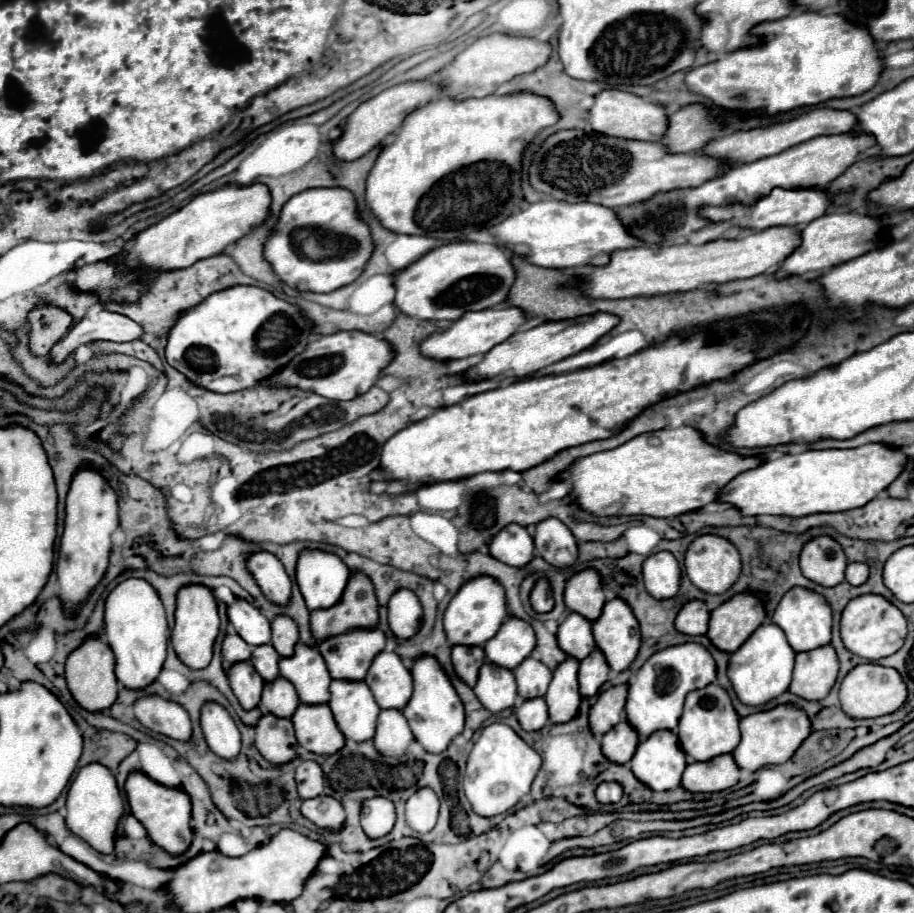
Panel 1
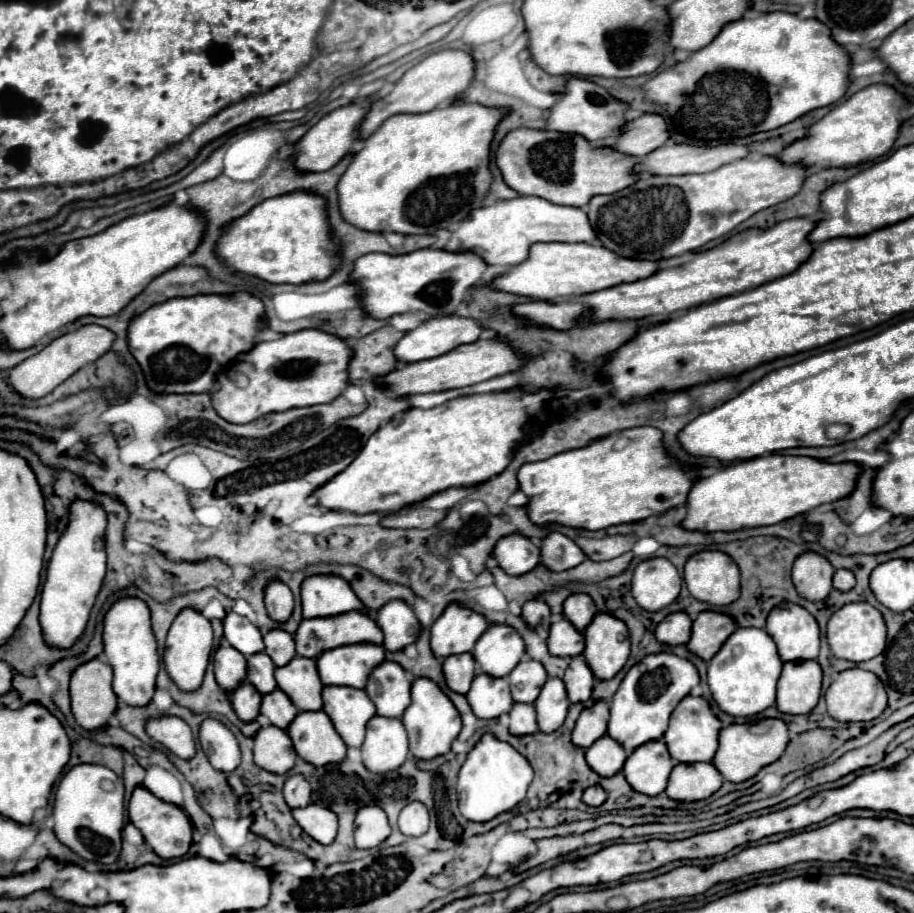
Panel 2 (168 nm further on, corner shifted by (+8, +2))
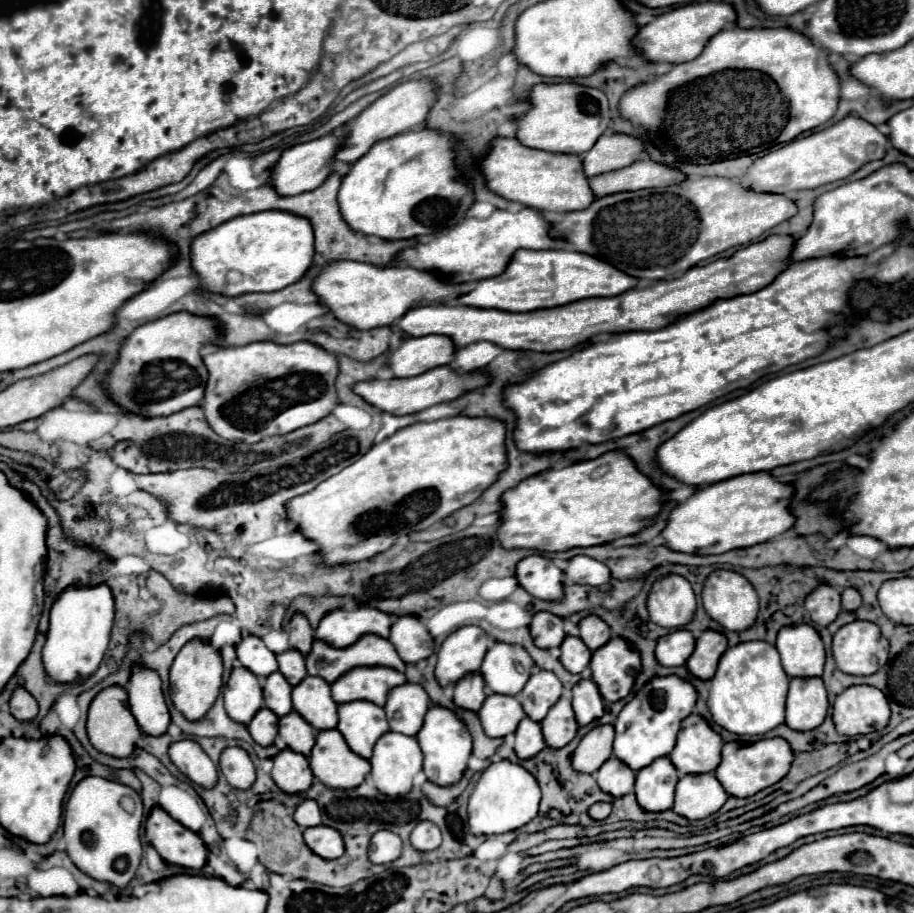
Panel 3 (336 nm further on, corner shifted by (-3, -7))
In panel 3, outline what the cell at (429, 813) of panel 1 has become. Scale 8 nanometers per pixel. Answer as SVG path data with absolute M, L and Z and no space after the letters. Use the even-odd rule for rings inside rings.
M429 821L417 823L417 827L411 833L411 845L417 851L437 849L441 845L441 831L439 831L439 827L435 823L429 823Z

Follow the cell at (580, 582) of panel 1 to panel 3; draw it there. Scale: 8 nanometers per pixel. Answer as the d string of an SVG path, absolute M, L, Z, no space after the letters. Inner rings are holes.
M589 615L589 617L581 619L581 621L579 621L579 631L581 631L579 637L583 639L583 643L585 643L591 651L599 649L601 645L605 645L605 643L611 639L609 625L607 625L601 617L597 617L597 615Z

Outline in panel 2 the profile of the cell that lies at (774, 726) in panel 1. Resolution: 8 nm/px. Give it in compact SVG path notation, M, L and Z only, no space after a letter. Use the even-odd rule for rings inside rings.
M766 718L752 724L732 724L720 730L720 746L712 760L716 770L728 782L744 782L756 776L764 766L776 762L788 744L788 728L782 720Z

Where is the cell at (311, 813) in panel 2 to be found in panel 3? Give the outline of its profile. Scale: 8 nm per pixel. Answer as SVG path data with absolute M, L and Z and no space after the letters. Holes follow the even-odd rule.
M329 825L307 827L303 831L303 835L305 835L305 843L309 845L309 849L313 853L321 855L323 859L337 859L345 853L341 833L333 831L333 827L329 827Z

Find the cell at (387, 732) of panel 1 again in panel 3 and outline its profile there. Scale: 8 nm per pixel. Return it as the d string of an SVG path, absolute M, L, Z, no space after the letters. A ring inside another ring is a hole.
M389 731L375 743L369 761L375 787L389 797L397 797L413 787L413 777L421 771L423 753L415 737Z

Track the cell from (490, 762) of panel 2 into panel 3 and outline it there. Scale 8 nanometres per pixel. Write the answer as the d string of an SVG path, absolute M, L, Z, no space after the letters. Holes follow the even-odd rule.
M507 759L491 763L479 777L469 797L469 829L475 835L495 835L513 831L529 823L539 811L541 789L537 779L521 765Z

